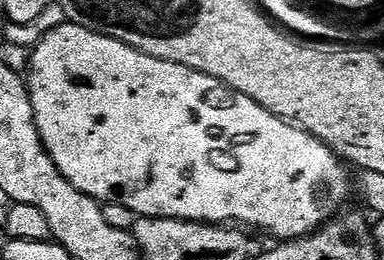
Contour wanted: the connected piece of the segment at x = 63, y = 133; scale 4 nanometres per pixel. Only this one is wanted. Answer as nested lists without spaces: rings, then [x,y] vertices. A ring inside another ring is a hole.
[[[70,22],[42,36],[40,42],[31,48],[30,55],[32,55],[32,72],[27,72],[26,82],[32,98],[32,108],[40,139],[50,153],[54,165],[58,165],[58,169],[66,177],[66,181],[70,181],[70,185],[74,185],[91,199],[99,199],[101,204],[121,203],[134,209],[137,217],[243,225],[257,232],[265,231],[266,234],[273,235],[273,240],[287,241],[310,235],[327,223],[345,206],[343,203],[347,201],[352,187],[354,191],[354,179],[348,176],[349,168],[344,160],[334,154],[322,141],[318,141],[318,137],[314,137],[309,131],[303,131],[295,123],[289,123],[287,119],[279,119],[276,115],[271,115],[249,95],[238,93],[233,87],[226,86],[222,81],[206,73],[198,73],[186,65],[150,57],[122,41],[99,35],[97,31],[82,29]]]

